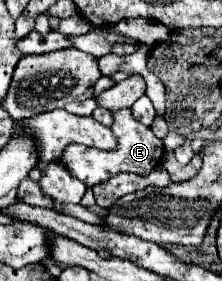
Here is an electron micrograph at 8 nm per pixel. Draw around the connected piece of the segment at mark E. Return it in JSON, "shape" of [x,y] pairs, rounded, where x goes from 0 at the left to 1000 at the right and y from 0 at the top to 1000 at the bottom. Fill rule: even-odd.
{"shape":[[[536,388],[509,395],[509,445],[500,466],[527,495],[527,523],[464,537],[464,530],[410,530],[410,523],[356,523],[356,516],[320,516],[302,523],[302,537],[284,537],[275,552],[275,580],[320,609],[329,630],[365,637],[392,665],[419,665],[437,651],[464,651],[482,637],[500,637],[527,616],[617,616],[617,623],[662,623],[680,616],[698,594],[725,587],[734,573],[734,502],[716,488],[698,488],[698,473],[653,452],[644,438],[626,438],[590,388]]]}

